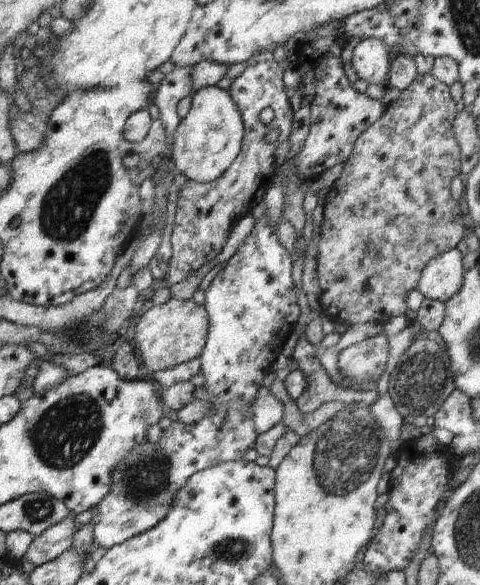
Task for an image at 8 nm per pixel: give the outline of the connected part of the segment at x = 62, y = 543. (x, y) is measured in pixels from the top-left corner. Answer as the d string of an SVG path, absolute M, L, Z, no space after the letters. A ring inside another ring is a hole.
M74 515L65 517L65 519L59 521L57 525L49 527L49 529L41 533L41 535L35 536L21 561L26 560L35 567L40 567L56 559L59 555L62 555L71 548L73 535L75 535L77 531Z

